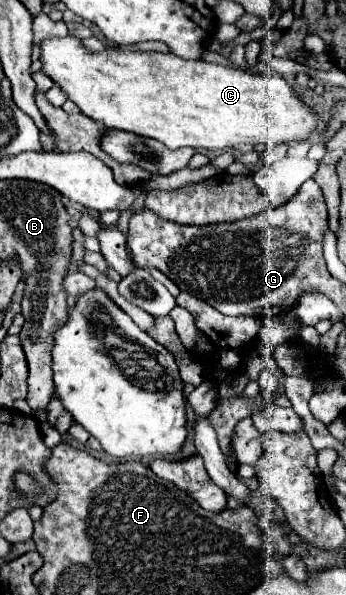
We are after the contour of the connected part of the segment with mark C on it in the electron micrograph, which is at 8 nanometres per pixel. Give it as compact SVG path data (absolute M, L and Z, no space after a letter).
M72 34L64 38L46 38L38 46L42 72L66 92L66 96L80 108L84 116L94 118L106 128L154 138L172 150L192 146L214 154L224 148L238 148L244 144L266 144L268 148L274 148L280 142L306 140L316 128L316 118L312 110L300 102L294 86L288 84L280 74L252 74L222 64L212 64L204 60L182 60L174 54L160 52L118 48L90 52L88 48L84 48L82 40Z

